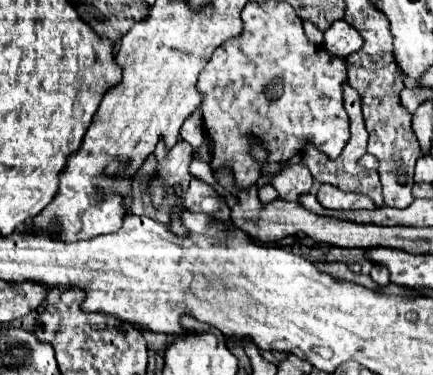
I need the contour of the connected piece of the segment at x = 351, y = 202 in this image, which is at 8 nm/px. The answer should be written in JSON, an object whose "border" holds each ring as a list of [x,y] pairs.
{"border":[[[322,184],[318,192],[318,200],[328,210],[374,210],[376,204],[370,196],[362,196],[360,192],[342,192],[330,184]]]}

